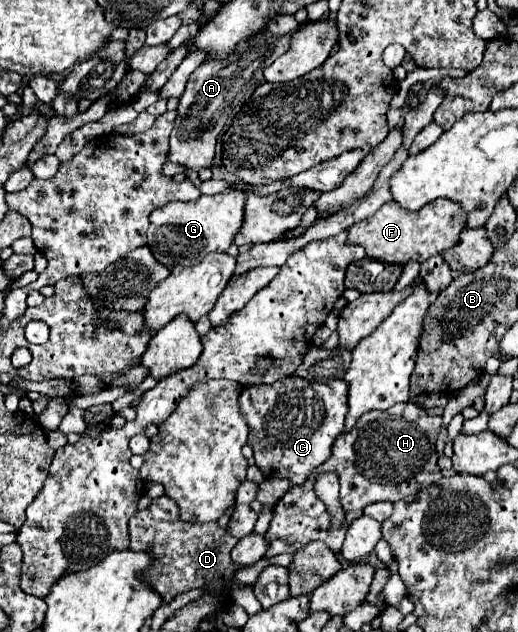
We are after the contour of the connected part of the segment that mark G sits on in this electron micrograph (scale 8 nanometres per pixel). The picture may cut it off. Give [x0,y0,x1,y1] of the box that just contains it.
[148,191,246,267]

